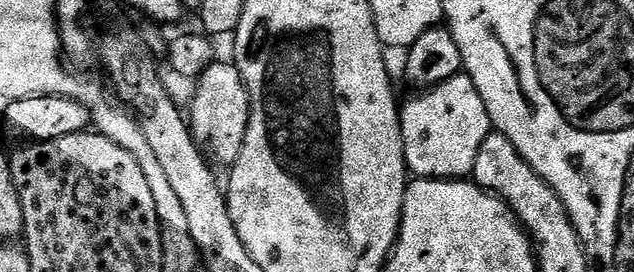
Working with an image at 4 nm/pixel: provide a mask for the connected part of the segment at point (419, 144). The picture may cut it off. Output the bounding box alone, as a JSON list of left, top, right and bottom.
[400,72,492,179]

